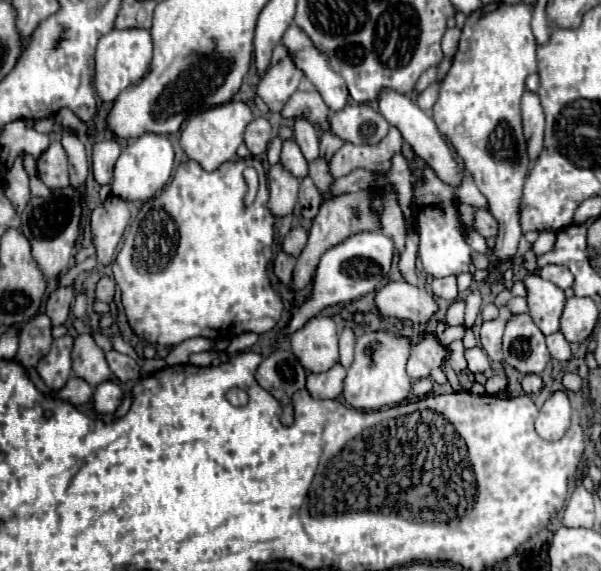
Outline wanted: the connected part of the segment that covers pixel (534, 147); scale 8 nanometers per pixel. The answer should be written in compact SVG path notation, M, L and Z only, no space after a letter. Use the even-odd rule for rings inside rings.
M524 92L522 96L522 126L528 142L528 160L534 162L540 156L544 142L544 112L540 98L534 92Z

